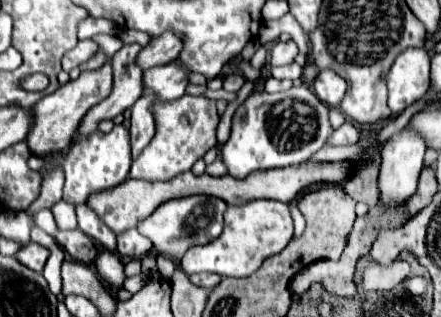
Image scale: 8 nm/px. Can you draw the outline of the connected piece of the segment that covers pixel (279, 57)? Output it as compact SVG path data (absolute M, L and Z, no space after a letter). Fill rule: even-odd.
M293 40L288 42L278 41L269 53L269 65L289 65L289 63L293 63L298 52L298 47Z

